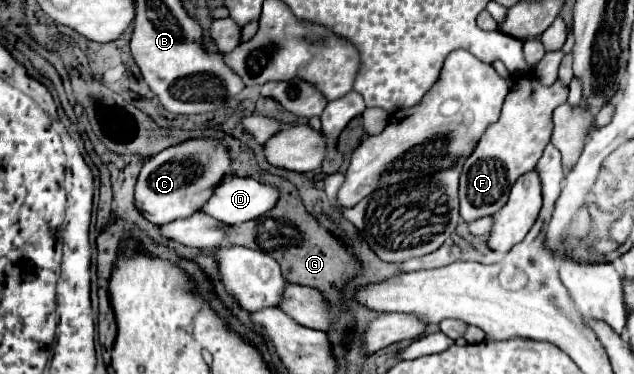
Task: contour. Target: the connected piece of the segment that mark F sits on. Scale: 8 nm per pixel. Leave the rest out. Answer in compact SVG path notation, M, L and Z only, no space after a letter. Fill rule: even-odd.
M535 76L515 78L515 88L507 94L507 98L503 102L501 118L485 130L477 148L473 150L473 154L463 164L461 180L459 180L459 202L461 202L461 216L465 222L495 214L497 208L507 202L509 188L515 182L515 178L537 166L537 160L541 158L541 152L551 138L551 114L559 104L563 104L567 100L567 94L569 94L569 86L565 86L559 78L551 86L541 84Z

